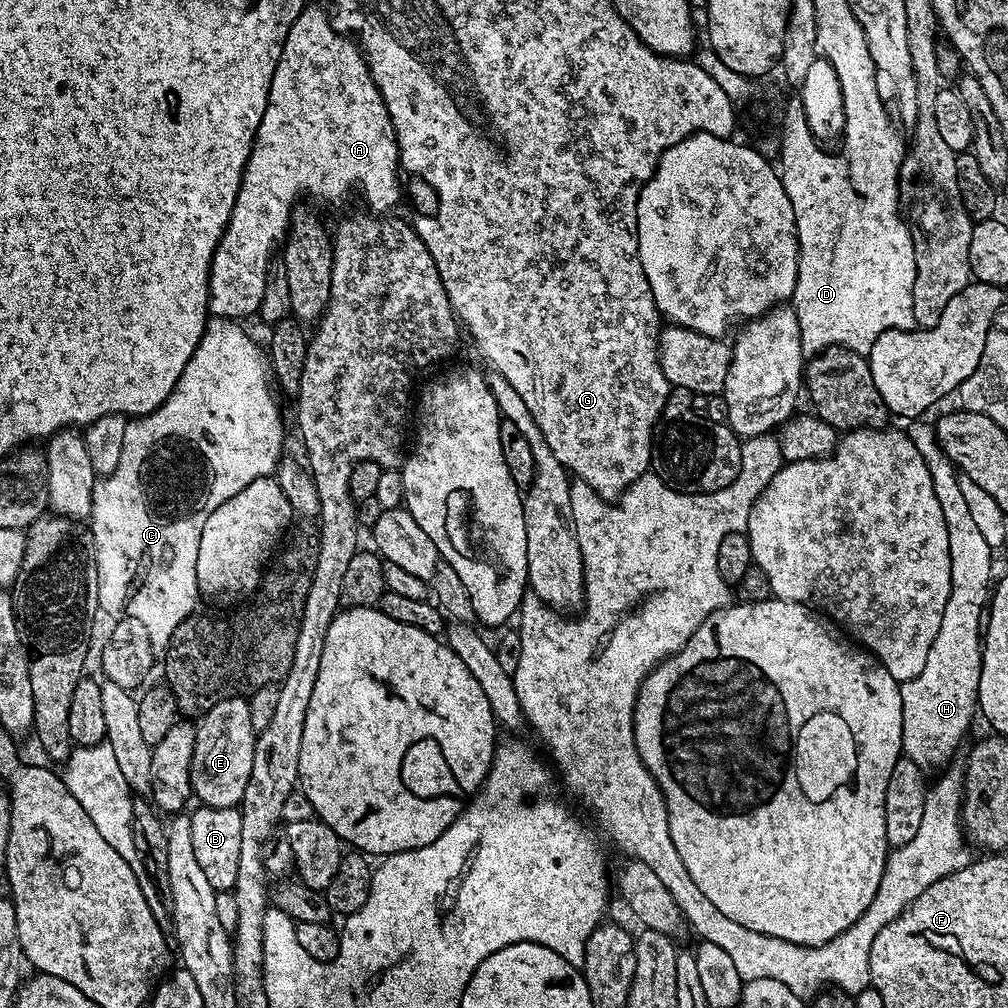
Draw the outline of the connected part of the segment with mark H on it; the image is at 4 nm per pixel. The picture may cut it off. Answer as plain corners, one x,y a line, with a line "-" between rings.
913,419
906,431
910,442
918,448
918,454
926,462
926,470
930,472
930,482
934,484
934,495
938,498
938,506
942,506
942,518
946,518
946,534
950,534
950,598
946,602
946,610
942,614
942,627
938,630
938,638
934,638
934,646
930,646
930,655
926,658
926,667
918,678
903,681
900,685
902,694
902,752
907,759
915,764
940,764
948,756
948,747
955,740
960,740
968,732
972,724
972,715
977,715
978,682
980,681
980,654
982,651
982,621
990,604
990,589
994,584
992,576
992,556
994,550
986,544
981,531
970,515
965,497
958,486
958,471
952,459
944,453
938,442
936,429
927,419

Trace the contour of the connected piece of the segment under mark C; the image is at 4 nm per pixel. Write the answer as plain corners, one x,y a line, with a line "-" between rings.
209,315
202,338
198,342
198,352
190,354
190,362
186,362
186,370
182,370
182,378
174,386
174,390
148,416
137,416
129,419
126,426
126,438
122,442
122,459
114,469
114,474
101,476
94,486
92,495
92,514
90,525
90,544
94,549
96,558
96,569
98,570
98,608
101,613
109,612
112,618
138,618
142,626
146,626
146,634
150,634
150,642
153,649
167,649
174,630
186,619
197,611
196,600
201,599
200,591
196,585
196,563
198,562
198,542
202,538
202,526
206,526
206,518
222,506
238,490
250,486
263,476
272,476
276,471
276,464
279,462
284,448
284,420
280,417
280,410
272,398
273,385
270,383
270,370
266,365
266,356
258,345
252,341
250,333
244,329
243,323
235,320
227,320
221,316

